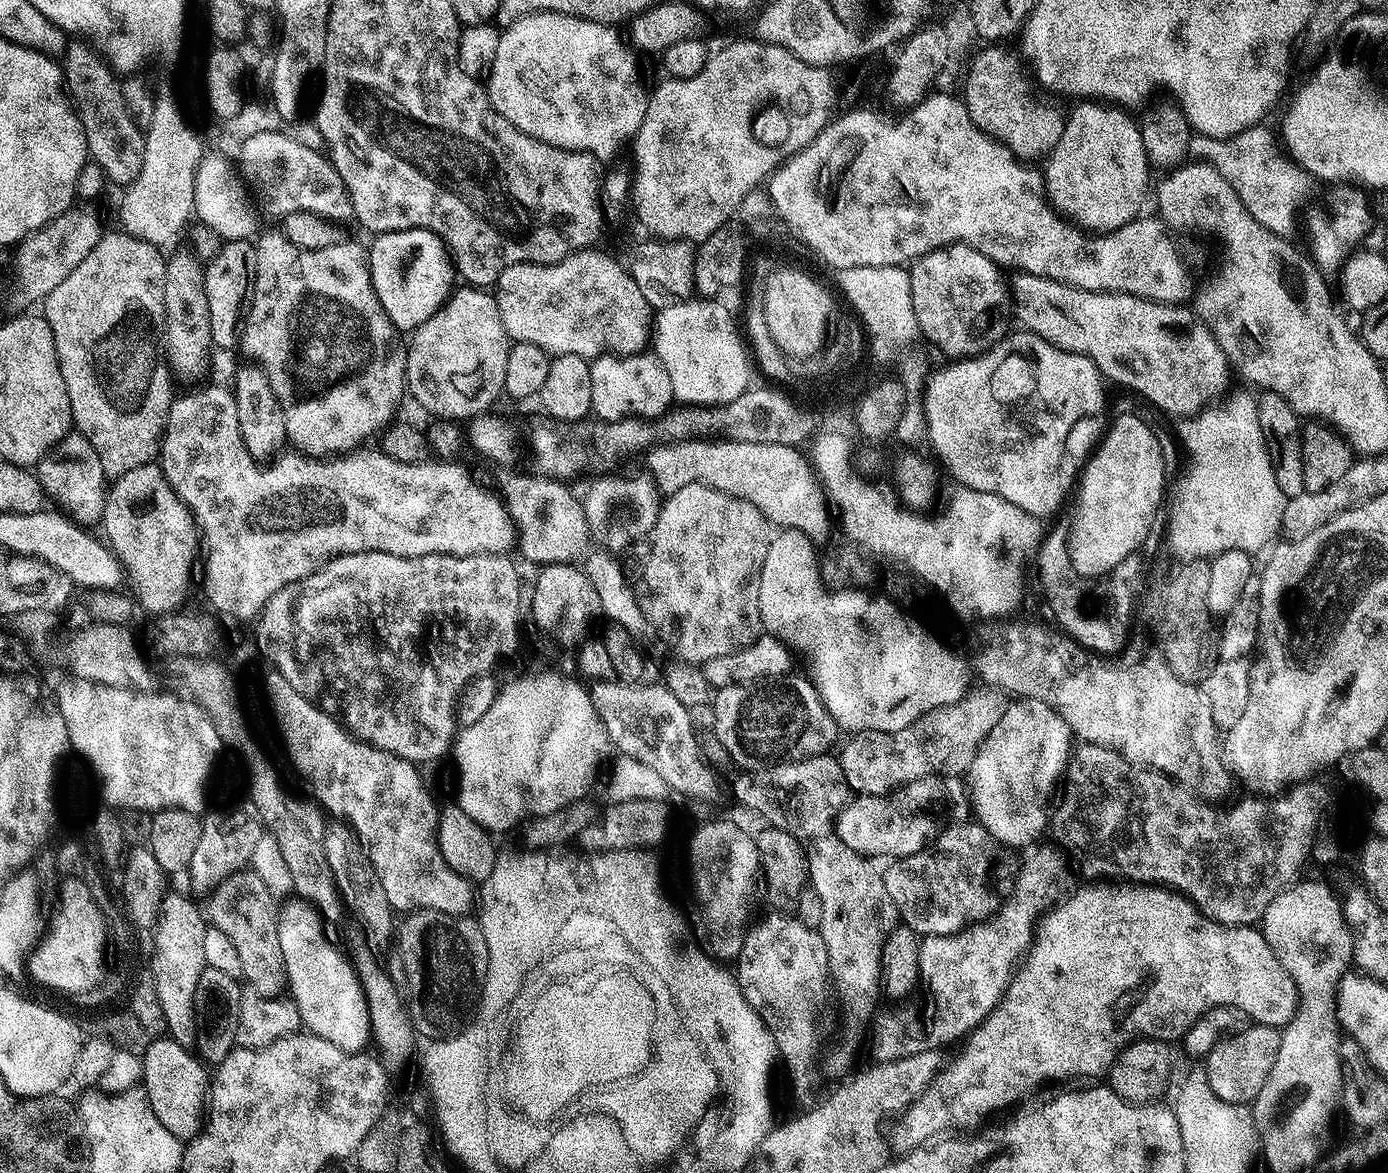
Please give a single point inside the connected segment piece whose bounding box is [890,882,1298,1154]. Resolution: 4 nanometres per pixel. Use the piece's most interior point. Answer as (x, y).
(1115, 962)

